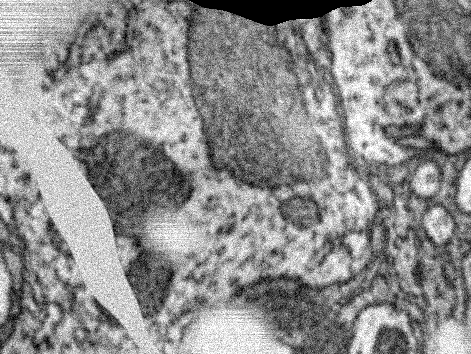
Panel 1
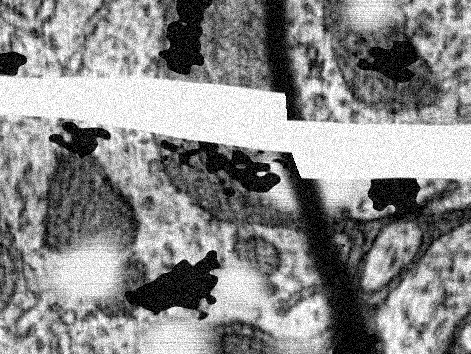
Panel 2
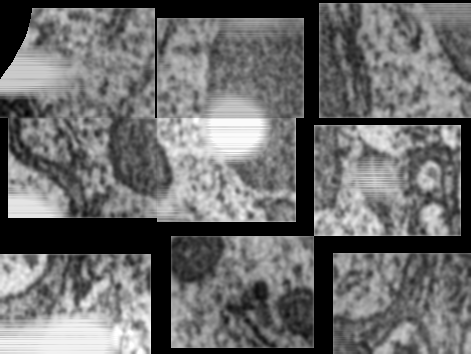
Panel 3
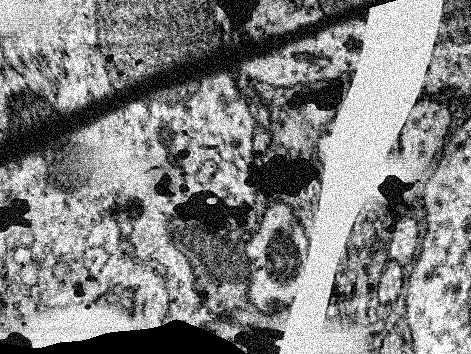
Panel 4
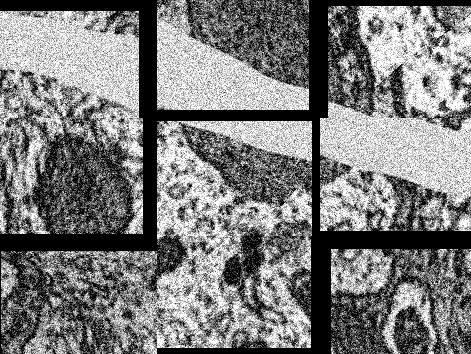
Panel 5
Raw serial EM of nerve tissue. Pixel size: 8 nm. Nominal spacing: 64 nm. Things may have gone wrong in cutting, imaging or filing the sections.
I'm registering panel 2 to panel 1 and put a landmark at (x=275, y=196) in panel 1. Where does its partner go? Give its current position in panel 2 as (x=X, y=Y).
(x=232, y=231)

